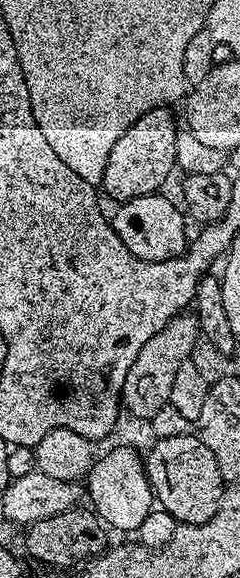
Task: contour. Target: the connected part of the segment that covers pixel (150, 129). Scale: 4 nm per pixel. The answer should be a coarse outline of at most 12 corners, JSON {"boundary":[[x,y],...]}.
{"boundary":[[166,107],[112,149],[103,184],[115,202],[161,194],[179,168]]}

